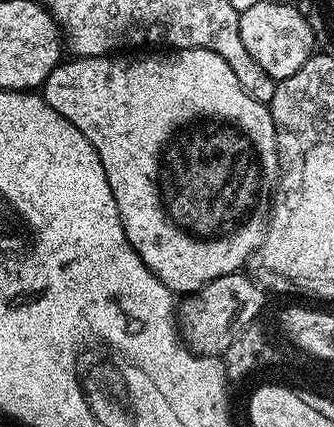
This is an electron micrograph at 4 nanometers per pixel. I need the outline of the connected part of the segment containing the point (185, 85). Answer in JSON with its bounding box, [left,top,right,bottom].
[42,47,249,289]

